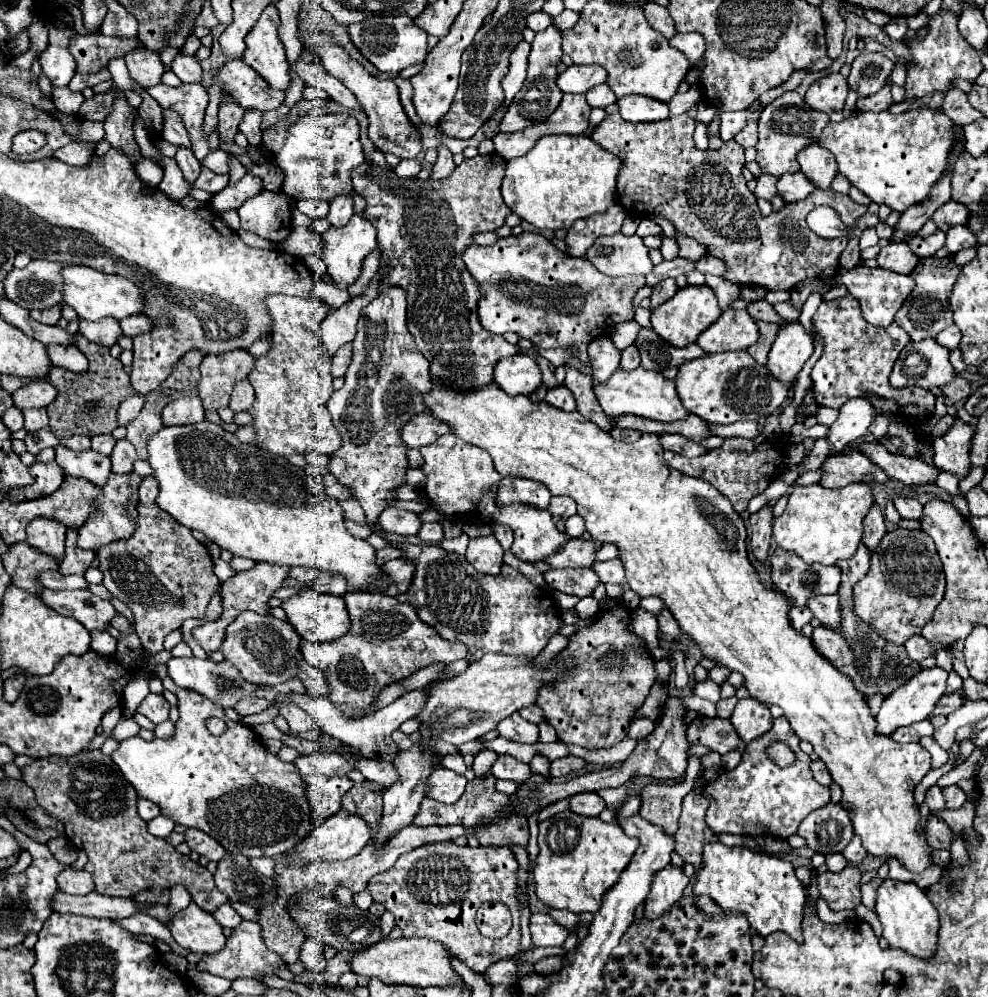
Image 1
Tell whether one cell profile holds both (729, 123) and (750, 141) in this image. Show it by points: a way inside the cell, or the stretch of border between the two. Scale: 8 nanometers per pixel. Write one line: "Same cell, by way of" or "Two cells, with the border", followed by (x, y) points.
Two cells, with the border (734, 139), (744, 129), (744, 126), (746, 126), (746, 124), (749, 122), (749, 119), (753, 117)

